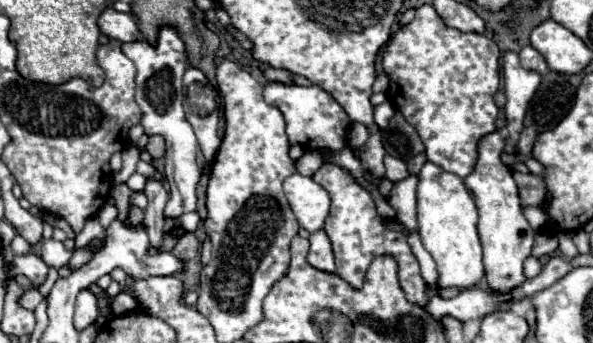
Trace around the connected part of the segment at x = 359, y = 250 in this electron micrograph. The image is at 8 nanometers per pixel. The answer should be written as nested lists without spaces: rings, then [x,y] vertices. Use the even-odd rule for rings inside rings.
[[[324,164],[316,174],[314,180],[330,194],[332,206],[330,206],[330,214],[326,218],[324,230],[332,242],[334,248],[334,256],[336,256],[336,274],[342,276],[346,282],[350,282],[352,286],[360,288],[364,282],[364,274],[372,262],[374,256],[380,254],[390,254],[396,258],[398,262],[398,278],[400,278],[400,286],[406,292],[406,298],[414,304],[424,306],[428,302],[426,296],[426,282],[420,276],[420,266],[416,256],[412,254],[406,236],[394,230],[388,230],[376,212],[376,204],[370,196],[368,190],[364,190],[360,184],[356,184],[352,180],[352,176],[348,172],[344,172],[342,168],[334,166],[334,164]]]

